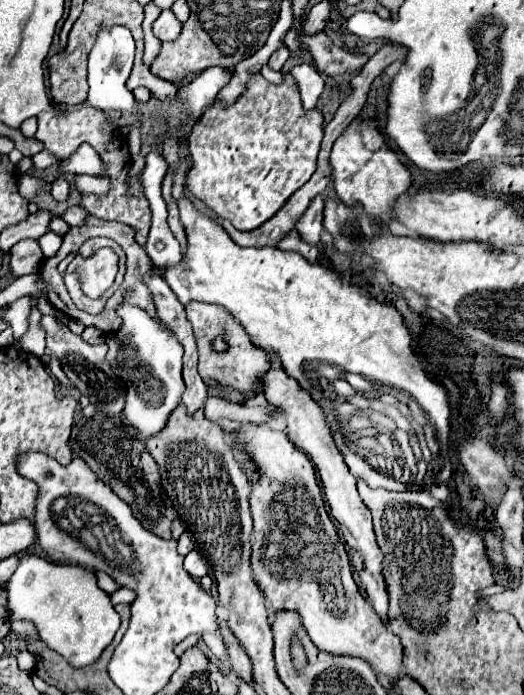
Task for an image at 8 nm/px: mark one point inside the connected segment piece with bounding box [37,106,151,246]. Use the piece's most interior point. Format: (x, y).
(61, 134)

